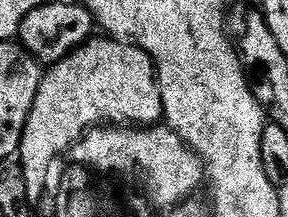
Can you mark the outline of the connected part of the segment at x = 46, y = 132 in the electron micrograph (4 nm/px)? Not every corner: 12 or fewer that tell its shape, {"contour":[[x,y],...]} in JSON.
{"contour":[[102,35],[49,66],[20,150],[31,198],[90,129],[163,120],[154,62]]}

